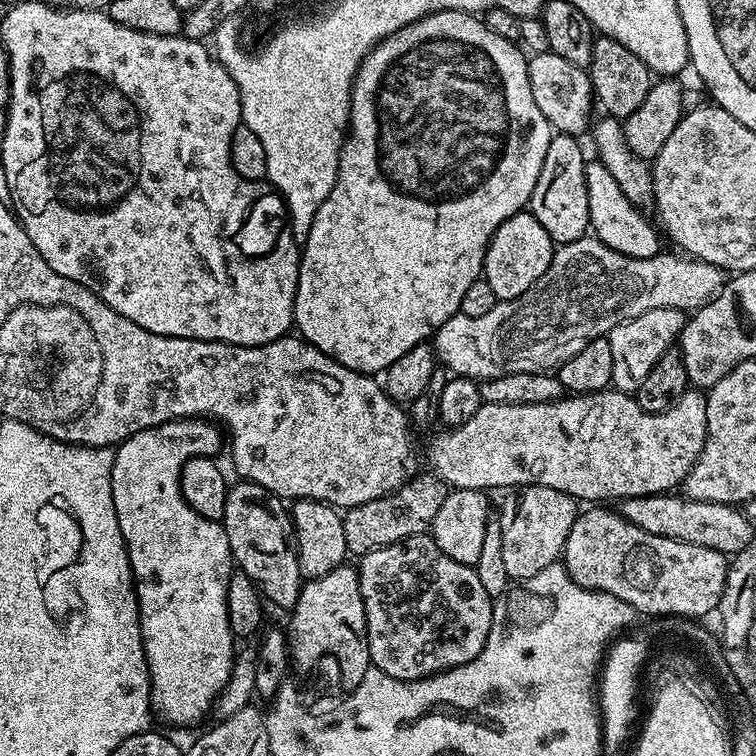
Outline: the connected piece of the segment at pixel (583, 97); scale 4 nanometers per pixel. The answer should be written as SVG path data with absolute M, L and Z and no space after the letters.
M546 51L537 56L528 56L528 77L530 94L534 94L538 110L542 110L557 133L579 137L580 132L589 131L588 115L594 109L594 97L592 83L585 69L574 66L574 62L566 62L566 58L558 58L558 54Z

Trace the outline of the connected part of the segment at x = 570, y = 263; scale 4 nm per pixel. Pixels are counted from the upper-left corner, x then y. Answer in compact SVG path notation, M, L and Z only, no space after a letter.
M585 234L580 240L559 245L553 251L546 274L542 274L542 278L538 278L538 282L534 282L534 286L530 286L526 294L497 301L492 310L481 318L470 318L462 313L449 318L432 338L433 352L447 371L455 376L470 377L477 382L510 373L551 373L570 358L574 358L574 354L578 354L578 350L582 350L586 342L607 337L614 322L621 324L623 320L632 318L632 314L646 314L646 310L654 310L654 306L695 310L707 304L709 300L706 292L696 292L692 286L692 272L682 270L684 259L680 254L659 254L652 258L636 258L636 262L632 262L629 256L620 258L620 253L616 253L610 246Z

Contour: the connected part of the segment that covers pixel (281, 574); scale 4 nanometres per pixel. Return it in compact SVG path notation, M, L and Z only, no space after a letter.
M241 479L236 483L240 484L233 483L226 494L226 510L222 521L224 533L232 547L235 567L256 583L269 605L277 604L284 610L291 610L298 602L302 577L289 509L281 497L254 482Z

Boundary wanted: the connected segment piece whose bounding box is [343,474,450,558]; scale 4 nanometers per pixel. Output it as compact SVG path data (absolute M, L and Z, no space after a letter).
M413 475L407 484L396 491L388 492L382 498L362 506L349 508L343 513L346 546L353 557L365 556L370 550L390 546L411 536L425 535L431 529L434 514L438 514L442 502L446 502L450 488L439 476L427 475Z

